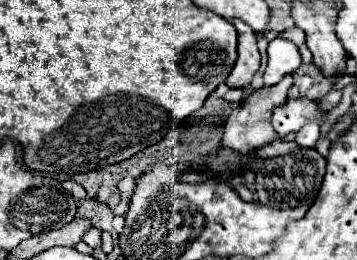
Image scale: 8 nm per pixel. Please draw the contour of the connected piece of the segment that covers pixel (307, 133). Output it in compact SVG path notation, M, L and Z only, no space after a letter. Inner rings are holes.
M310 123L310 125L304 125L304 127L296 133L296 139L294 139L294 141L296 141L300 147L312 149L312 147L316 145L318 137L320 137L320 127L314 125L314 123Z

